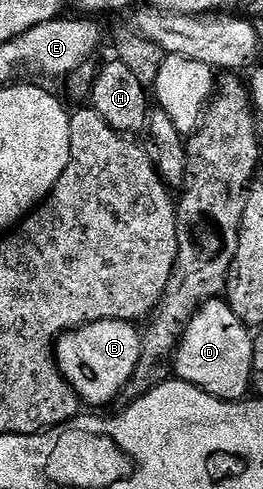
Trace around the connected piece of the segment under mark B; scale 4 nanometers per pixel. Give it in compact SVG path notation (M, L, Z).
M103 319L90 325L84 325L78 329L72 329L57 339L55 356L59 371L65 377L65 382L74 389L78 398L89 405L109 405L120 398L123 387L131 379L135 371L135 363L139 363L141 354L141 333L138 326L132 321L117 321L115 319Z

